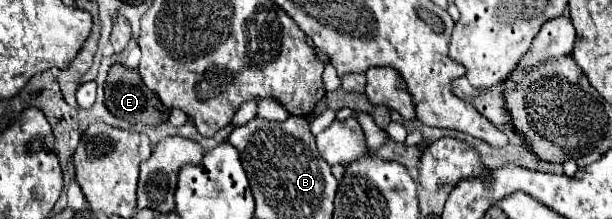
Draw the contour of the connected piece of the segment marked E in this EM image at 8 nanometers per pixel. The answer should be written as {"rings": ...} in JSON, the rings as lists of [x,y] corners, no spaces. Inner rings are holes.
{"rings":[[[121,63],[103,65],[101,69],[105,71],[105,79],[97,79],[99,89],[97,89],[95,105],[91,109],[81,109],[81,131],[85,129],[85,117],[89,117],[89,125],[97,123],[97,121],[103,121],[103,123],[107,123],[111,127],[117,127],[117,129],[123,129],[123,131],[129,131],[129,133],[145,133],[151,139],[151,143],[159,143],[161,139],[165,139],[169,135],[183,135],[183,137],[199,141],[205,151],[211,151],[213,147],[217,147],[217,143],[227,141],[229,133],[233,131],[233,127],[227,125],[215,137],[205,139],[195,129],[193,121],[187,121],[183,127],[171,127],[169,125],[169,109],[165,109],[165,105],[161,105],[159,97],[151,89],[145,87],[145,83],[141,81],[137,71],[125,69]],[[111,75],[115,75],[115,83],[113,83]]]}

